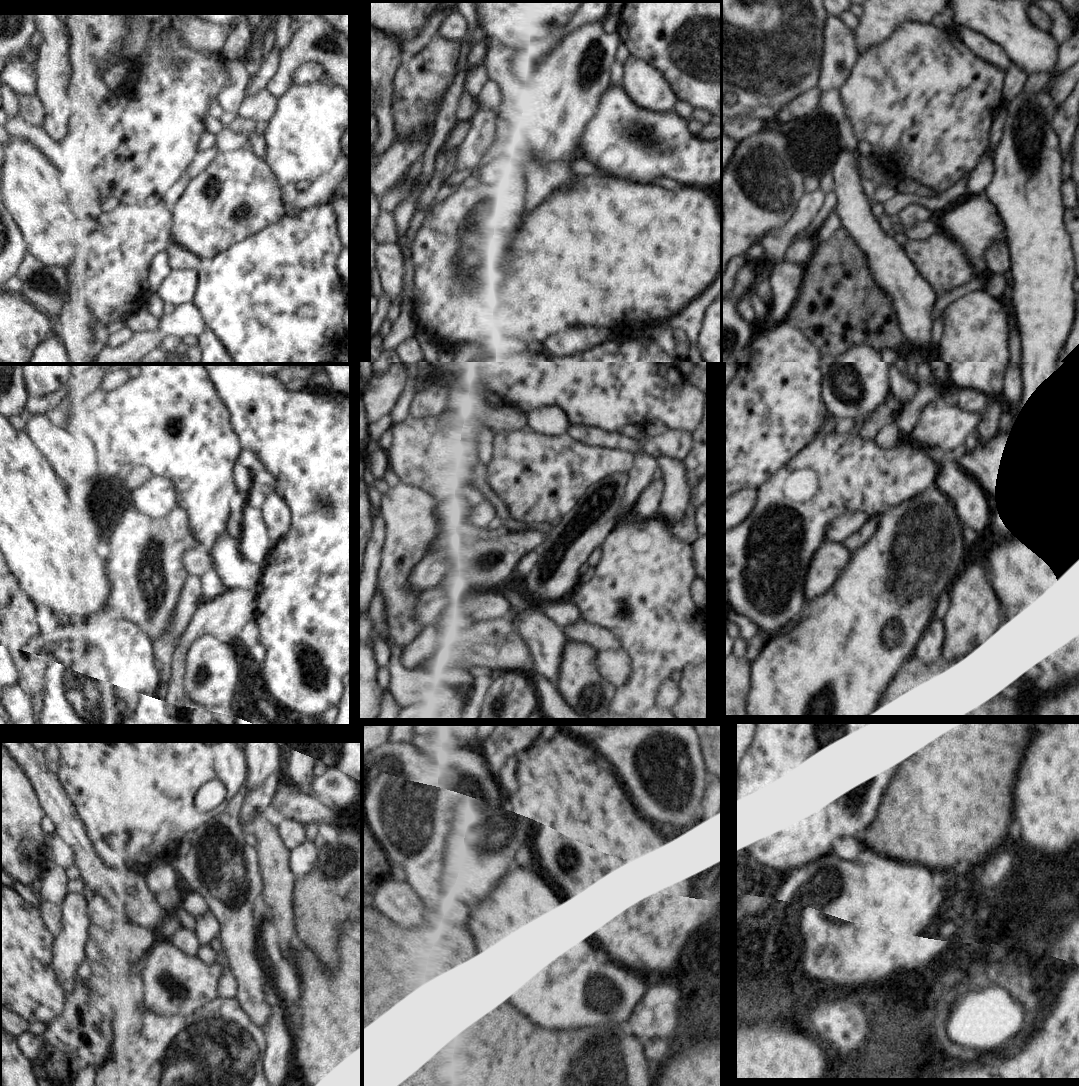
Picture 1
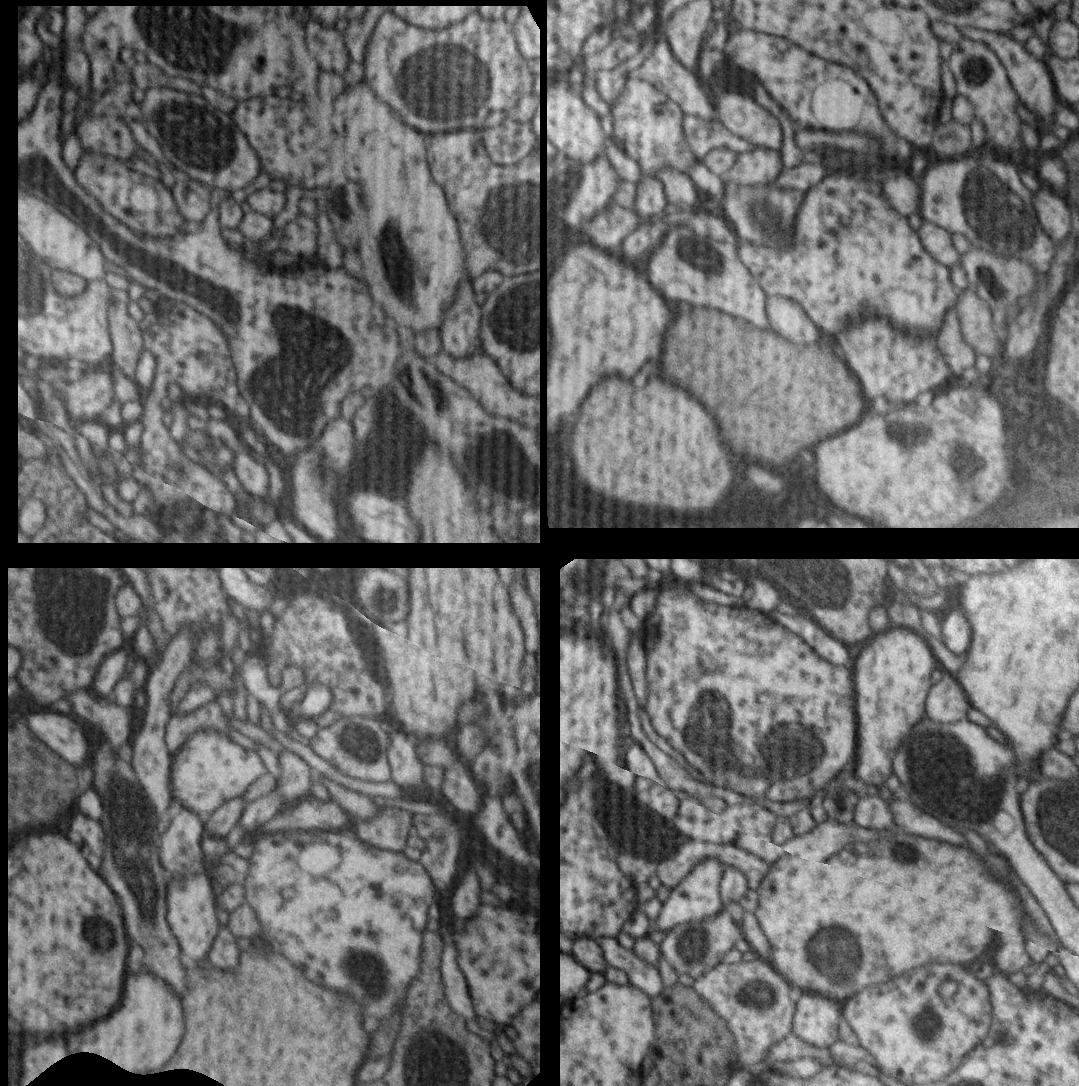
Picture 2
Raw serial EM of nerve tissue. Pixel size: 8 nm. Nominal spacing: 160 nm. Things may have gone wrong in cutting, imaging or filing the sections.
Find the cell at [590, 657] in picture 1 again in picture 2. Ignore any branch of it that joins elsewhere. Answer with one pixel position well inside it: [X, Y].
[1051, 213]

